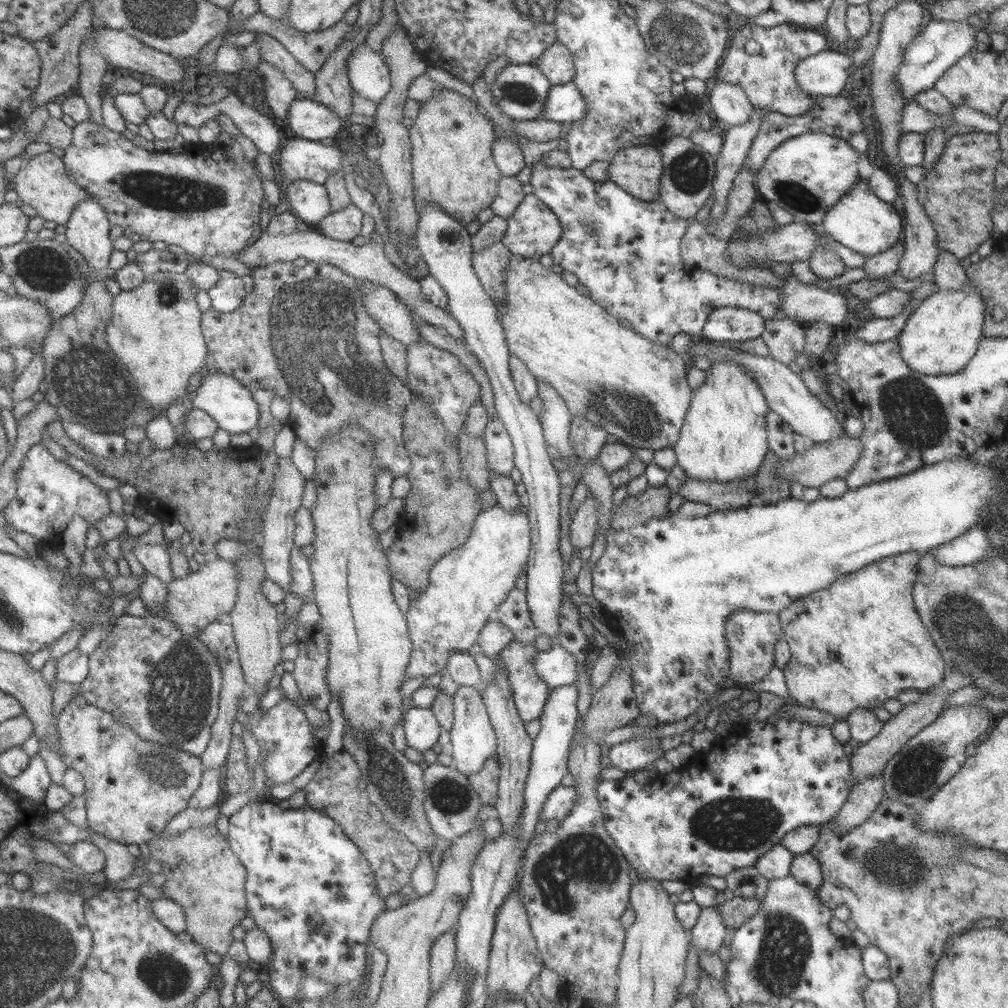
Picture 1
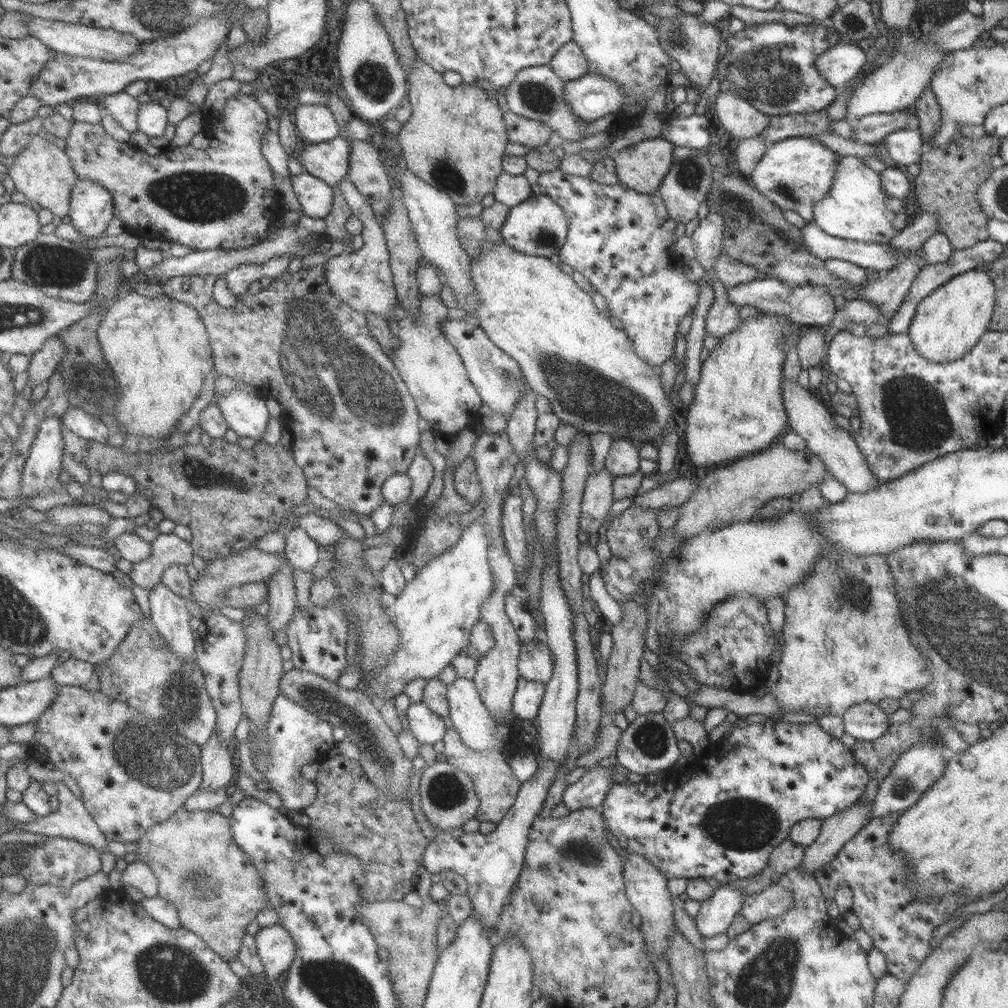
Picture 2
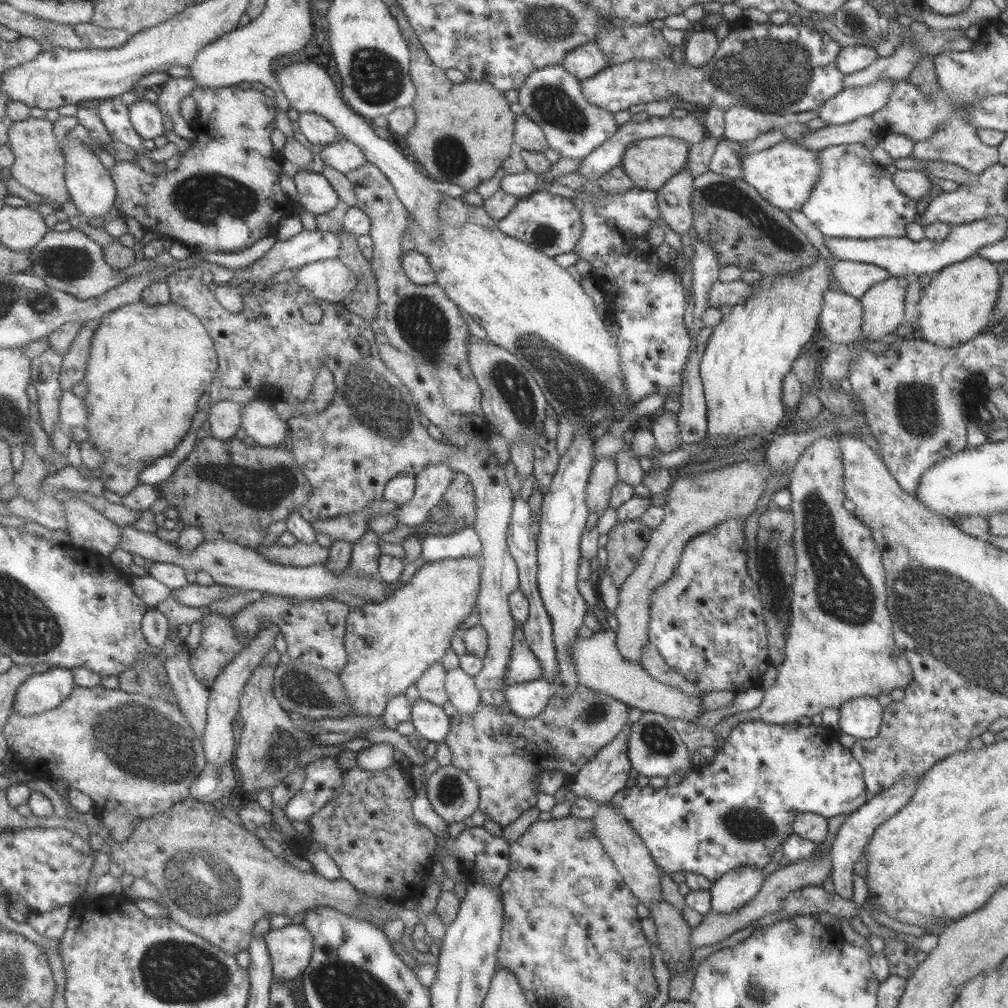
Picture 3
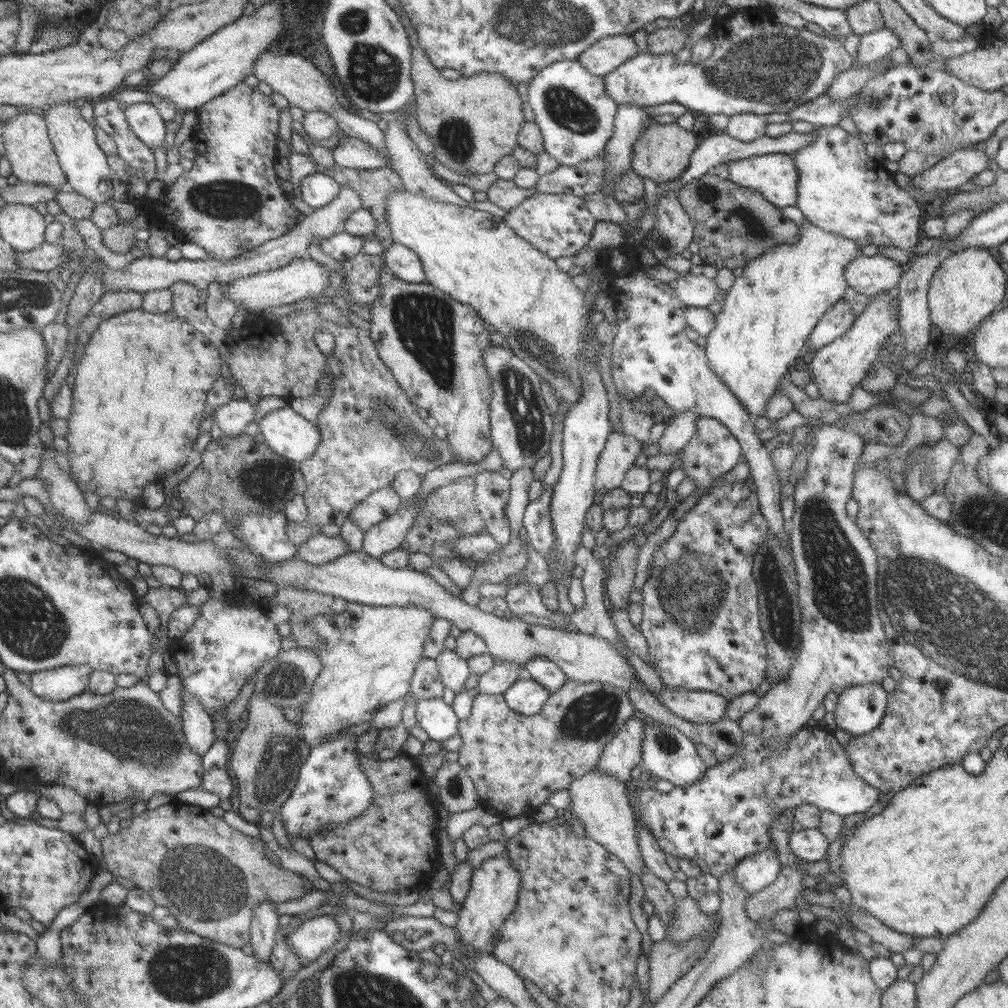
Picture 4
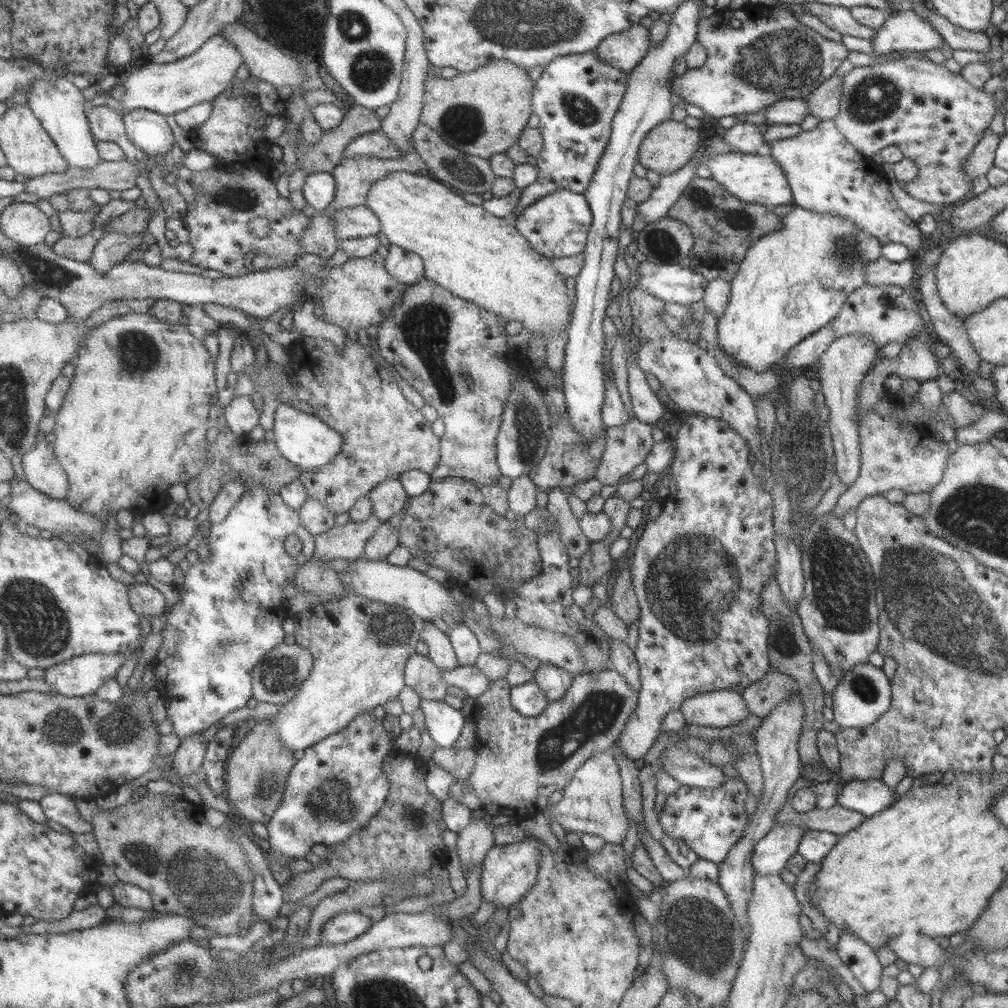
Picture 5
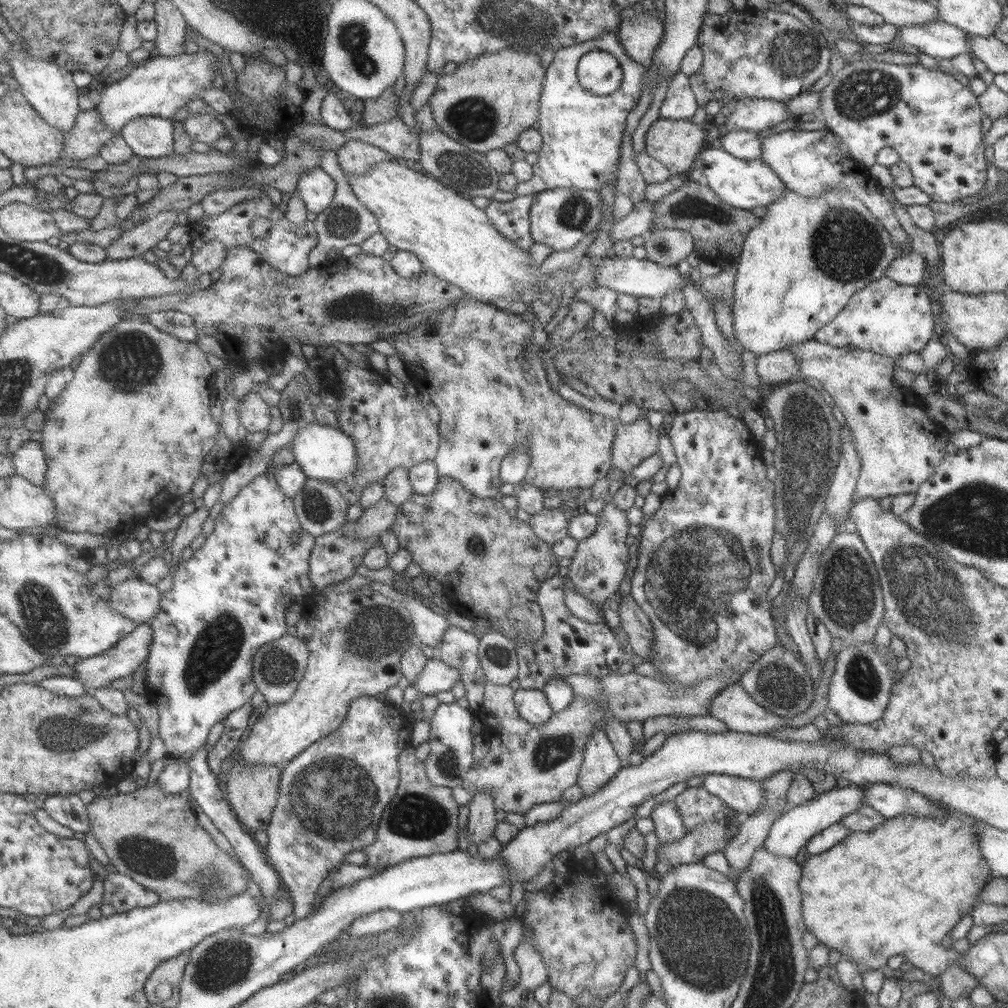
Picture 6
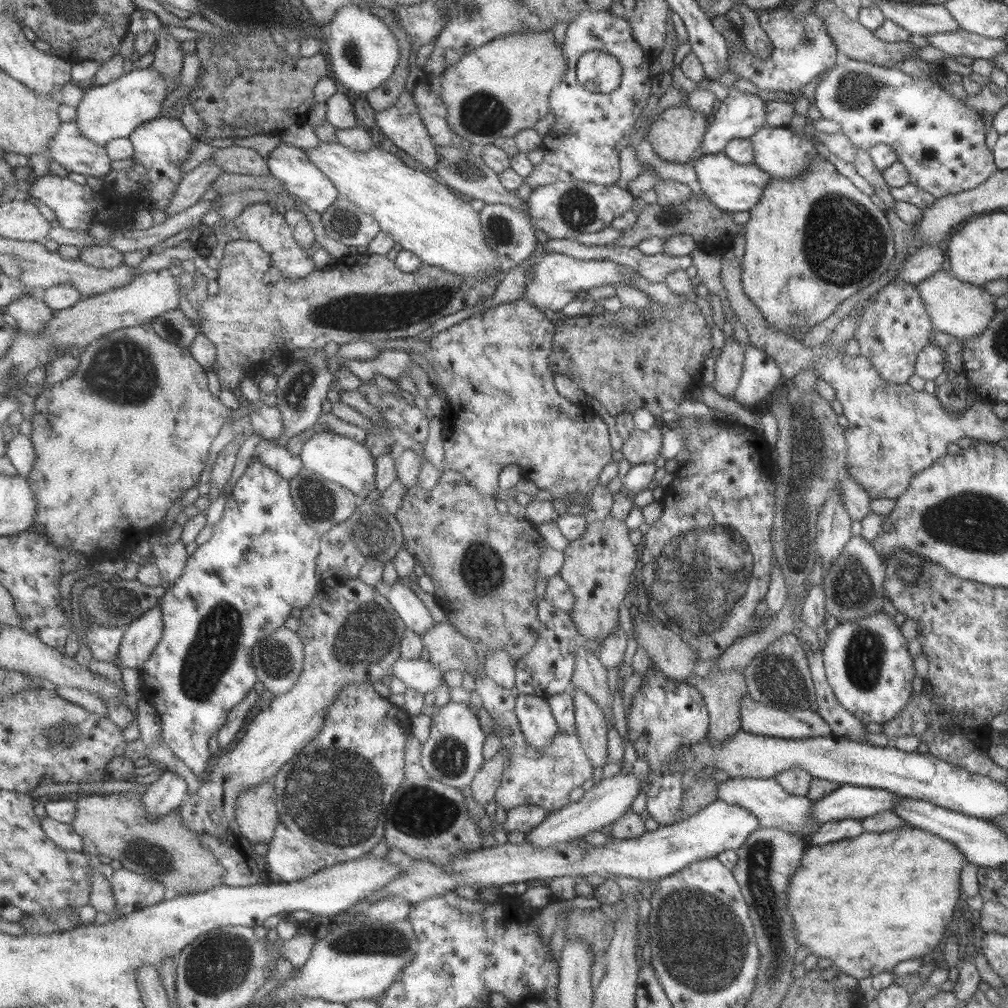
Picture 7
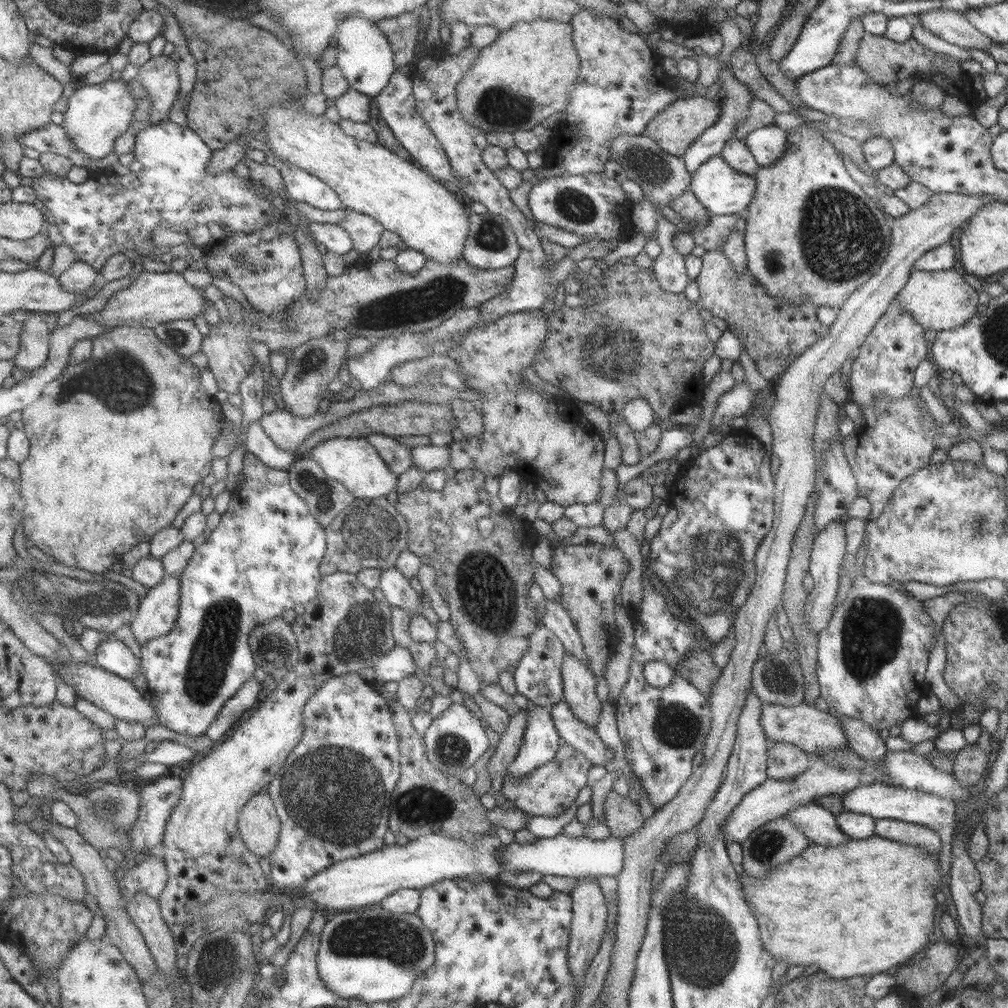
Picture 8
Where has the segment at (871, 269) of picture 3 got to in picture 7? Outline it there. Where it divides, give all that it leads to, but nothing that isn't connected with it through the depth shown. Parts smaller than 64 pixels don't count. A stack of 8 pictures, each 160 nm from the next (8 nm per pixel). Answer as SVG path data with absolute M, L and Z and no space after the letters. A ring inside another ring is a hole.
M934 245L921 247L900 266L899 278L907 283L919 284L935 272L941 271L942 263L943 254L939 248Z

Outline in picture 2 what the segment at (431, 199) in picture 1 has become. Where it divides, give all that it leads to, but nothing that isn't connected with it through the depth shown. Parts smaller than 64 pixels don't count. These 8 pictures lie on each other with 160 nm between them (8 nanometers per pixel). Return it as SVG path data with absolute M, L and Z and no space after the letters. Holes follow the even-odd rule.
M416 56L414 69L407 74L407 102L411 105L410 117L395 133L402 156L402 164L419 180L437 190L443 190L455 206L467 206L480 202L483 196L493 192L496 178L503 172L501 159L508 136L503 126L503 112L494 97L476 86L460 83L451 87L443 83L441 73L435 72Z

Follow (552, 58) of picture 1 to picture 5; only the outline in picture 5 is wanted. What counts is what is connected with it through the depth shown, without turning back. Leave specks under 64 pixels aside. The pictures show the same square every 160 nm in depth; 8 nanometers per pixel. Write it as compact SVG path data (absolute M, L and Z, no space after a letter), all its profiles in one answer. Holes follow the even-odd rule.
M634 24L601 40L594 53L603 65L629 74L645 56L649 47L649 30Z

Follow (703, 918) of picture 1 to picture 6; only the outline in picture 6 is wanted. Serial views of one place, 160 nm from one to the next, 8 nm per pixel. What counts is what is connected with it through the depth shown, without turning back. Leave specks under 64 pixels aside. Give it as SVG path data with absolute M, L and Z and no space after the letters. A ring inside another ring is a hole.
M849 784L846 788L835 787L825 793L817 793L815 797L811 797L803 804L790 808L787 807L773 821L768 835L763 842L763 849L769 855L795 857L799 848L805 846L812 836L819 834L819 832L827 828L830 824L837 823L843 815L849 814L863 805L862 794L863 791L861 791L861 788Z

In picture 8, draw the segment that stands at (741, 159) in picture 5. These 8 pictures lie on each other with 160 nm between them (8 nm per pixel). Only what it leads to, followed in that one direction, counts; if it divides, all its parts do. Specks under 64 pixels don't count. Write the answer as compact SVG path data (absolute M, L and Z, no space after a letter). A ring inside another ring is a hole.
M721 155L711 156L695 172L690 173L690 191L698 198L698 201L714 214L737 214L744 213L747 205L754 197L756 180L751 175L740 173L731 168Z

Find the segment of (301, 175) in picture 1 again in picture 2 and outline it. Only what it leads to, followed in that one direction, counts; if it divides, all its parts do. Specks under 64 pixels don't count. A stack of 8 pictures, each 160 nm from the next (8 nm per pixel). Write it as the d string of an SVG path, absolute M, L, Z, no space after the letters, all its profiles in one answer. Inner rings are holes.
M335 137L321 143L302 142L294 155L307 174L322 180L335 188L347 178L348 142L343 137Z

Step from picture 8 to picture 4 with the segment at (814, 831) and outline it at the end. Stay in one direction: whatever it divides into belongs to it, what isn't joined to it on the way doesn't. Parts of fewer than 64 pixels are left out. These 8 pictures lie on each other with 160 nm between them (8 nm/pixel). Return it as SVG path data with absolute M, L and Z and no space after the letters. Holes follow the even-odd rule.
M649 721L643 729L640 767L647 771L651 778L665 780L673 786L689 786L697 778L701 778L706 770L706 763L697 756L696 748L697 746L693 745L677 729L655 721Z

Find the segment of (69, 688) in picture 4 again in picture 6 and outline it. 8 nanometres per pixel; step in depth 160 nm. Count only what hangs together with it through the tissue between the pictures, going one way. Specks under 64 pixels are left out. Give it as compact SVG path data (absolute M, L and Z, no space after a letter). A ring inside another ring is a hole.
M150 623L138 627L133 634L123 638L117 646L111 647L99 656L80 658L73 669L76 678L79 679L86 690L93 693L96 689L109 686L109 682L117 678L129 679L130 674L139 668L150 656L150 650L154 643L154 630Z

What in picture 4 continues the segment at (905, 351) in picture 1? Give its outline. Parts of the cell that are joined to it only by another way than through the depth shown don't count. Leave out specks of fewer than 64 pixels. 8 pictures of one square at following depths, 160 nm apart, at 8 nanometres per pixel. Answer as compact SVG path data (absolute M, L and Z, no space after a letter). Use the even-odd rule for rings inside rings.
M967 248L947 256L928 284L927 305L933 328L945 336L963 336L995 312L1005 298L1005 272L988 251Z

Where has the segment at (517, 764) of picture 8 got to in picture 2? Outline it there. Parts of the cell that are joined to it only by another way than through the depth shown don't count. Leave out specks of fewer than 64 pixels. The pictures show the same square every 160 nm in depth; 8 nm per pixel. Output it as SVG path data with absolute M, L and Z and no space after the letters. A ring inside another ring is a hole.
M519 677L511 704L511 712L518 720L535 720L543 698L544 683Z

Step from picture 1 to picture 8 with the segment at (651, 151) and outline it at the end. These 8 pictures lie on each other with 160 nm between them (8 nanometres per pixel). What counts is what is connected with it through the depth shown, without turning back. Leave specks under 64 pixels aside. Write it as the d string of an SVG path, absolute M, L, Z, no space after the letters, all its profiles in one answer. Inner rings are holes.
M702 94L687 95L687 97L675 99L662 111L655 114L641 133L655 141L659 148L667 152L667 154L681 157L687 147L717 120L719 113L718 99L707 100Z

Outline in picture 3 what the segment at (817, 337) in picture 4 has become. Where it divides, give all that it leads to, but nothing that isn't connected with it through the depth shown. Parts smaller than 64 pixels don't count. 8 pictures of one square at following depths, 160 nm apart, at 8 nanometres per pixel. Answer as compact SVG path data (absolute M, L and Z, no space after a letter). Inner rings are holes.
M827 287L827 290L823 290L817 334L825 336L831 342L831 346L847 345L859 339L862 315L859 300Z

